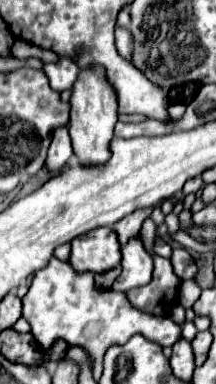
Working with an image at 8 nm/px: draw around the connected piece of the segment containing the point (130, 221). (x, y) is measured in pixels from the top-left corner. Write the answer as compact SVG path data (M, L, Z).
M138 209L134 211L132 215L120 219L116 225L114 225L114 231L118 233L118 239L120 239L120 245L124 245L130 237L136 237L140 233L140 227L142 227L142 221L146 217L150 217L152 209Z

